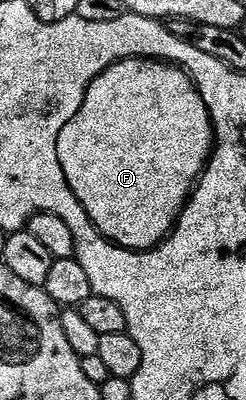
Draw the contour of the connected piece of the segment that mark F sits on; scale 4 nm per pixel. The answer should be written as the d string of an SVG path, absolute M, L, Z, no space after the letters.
M127 57L103 69L90 83L90 87L86 87L82 107L78 107L74 119L70 119L64 124L62 131L58 131L56 150L58 163L62 163L62 175L66 175L70 191L74 191L78 203L82 203L86 215L90 215L94 227L98 227L102 236L124 249L153 249L159 241L164 240L172 232L181 207L188 200L188 194L196 184L196 178L203 171L204 164L208 162L208 154L211 153L213 144L212 120L206 111L206 103L202 103L202 95L198 95L187 73L179 65L173 65L171 61L157 61L155 57Z

